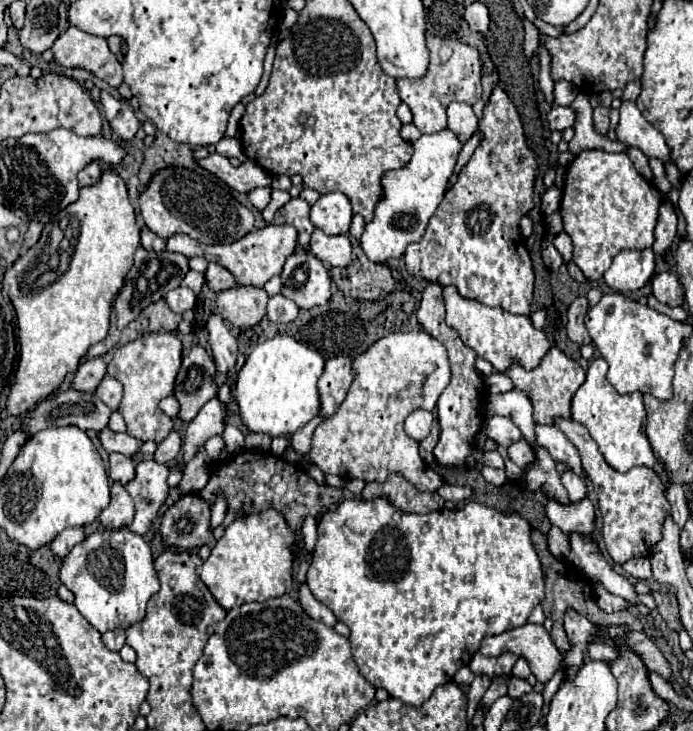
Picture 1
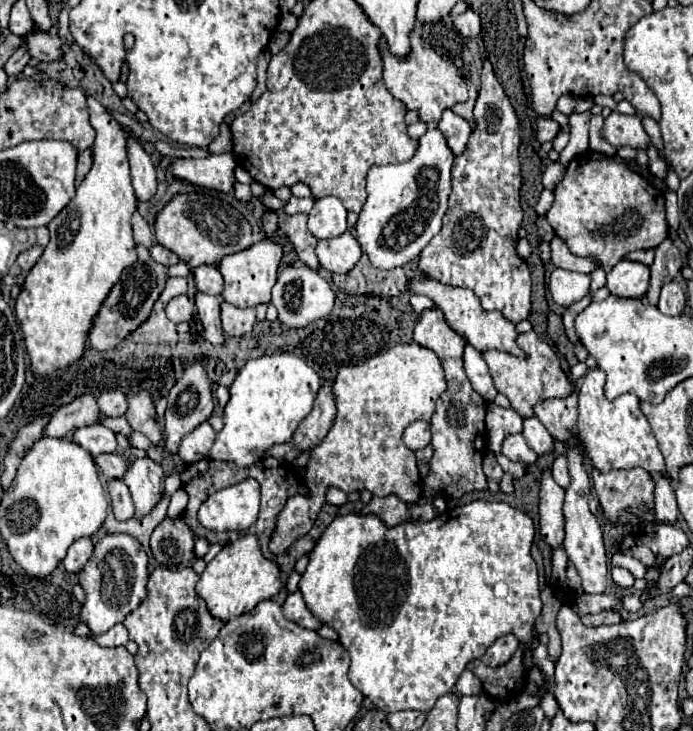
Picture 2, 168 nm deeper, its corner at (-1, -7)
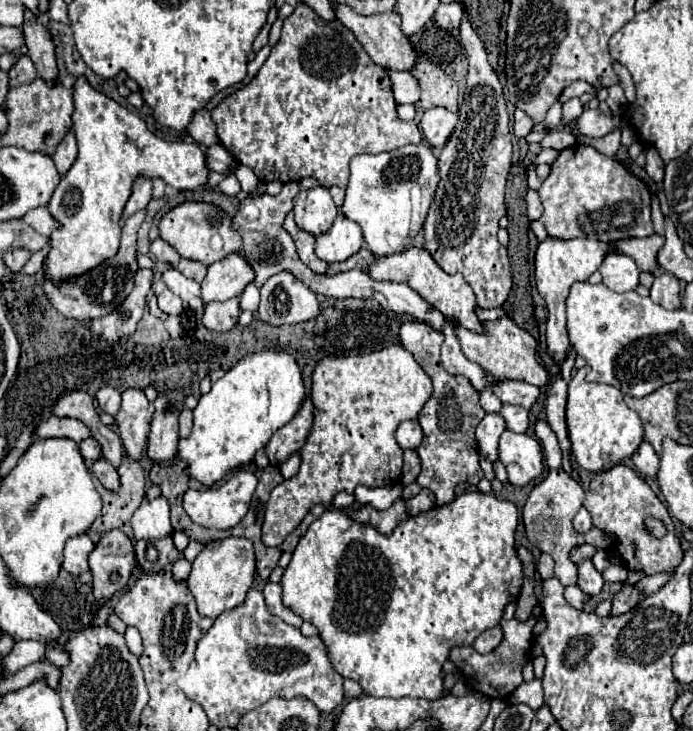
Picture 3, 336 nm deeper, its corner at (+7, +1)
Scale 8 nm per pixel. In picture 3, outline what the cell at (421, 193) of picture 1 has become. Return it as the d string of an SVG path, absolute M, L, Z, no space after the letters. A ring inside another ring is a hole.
M427 143L405 145L391 153L355 155L349 163L349 183L341 211L357 221L373 255L391 255L411 247L413 237L421 231L429 205L439 183L437 157Z

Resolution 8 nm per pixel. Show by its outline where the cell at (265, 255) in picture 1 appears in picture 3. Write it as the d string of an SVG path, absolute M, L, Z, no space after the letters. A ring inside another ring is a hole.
M241 253L229 255L223 261L209 265L209 271L201 283L203 303L227 301L239 297L241 291L253 281L253 271Z

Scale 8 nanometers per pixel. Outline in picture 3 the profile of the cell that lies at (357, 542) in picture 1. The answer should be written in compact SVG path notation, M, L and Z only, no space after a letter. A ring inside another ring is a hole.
M475 491L475 493L463 493L455 497L451 503L443 507L433 507L427 513L419 513L417 517L409 517L407 521L399 523L391 535L383 535L371 525L361 525L349 519L339 509L327 509L319 519L315 519L307 533L299 539L299 545L293 551L291 563L283 571L281 587L283 587L283 603L297 613L303 621L313 623L319 629L319 637L323 639L327 647L329 661L333 669L345 677L357 681L367 695L375 697L423 697L423 699L439 699L445 695L443 689L443 663L449 657L449 651L457 645L473 645L475 637L481 635L485 629L491 629L499 623L503 609L509 601L519 597L521 583L523 583L523 571L521 561L515 553L515 527L519 523L517 507L509 501L501 501L493 495Z

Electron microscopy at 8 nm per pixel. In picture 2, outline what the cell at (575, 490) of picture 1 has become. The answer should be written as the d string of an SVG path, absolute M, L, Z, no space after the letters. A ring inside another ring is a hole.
M557 457L553 467L551 467L551 473L553 473L553 479L563 487L567 489L569 483L571 483L571 477L569 477L569 467L567 467L567 459L565 457Z

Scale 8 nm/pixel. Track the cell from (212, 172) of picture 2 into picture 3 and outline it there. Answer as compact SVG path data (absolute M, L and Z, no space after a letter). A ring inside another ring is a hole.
M77 77L73 85L73 107L75 109L71 119L73 119L73 133L77 137L79 155L71 165L71 169L67 171L67 175L61 177L61 183L57 185L49 201L51 215L61 223L61 229L53 231L51 235L51 245L45 261L45 271L53 281L79 277L117 253L119 237L121 237L119 217L123 213L123 207L131 195L137 177L147 177L147 179L161 177L167 185L181 191L181 189L195 189L199 185L205 185L209 173L209 169L205 167L205 153L197 143L165 141L153 135L139 115L119 105L117 101L109 99L107 95L95 91L85 77Z

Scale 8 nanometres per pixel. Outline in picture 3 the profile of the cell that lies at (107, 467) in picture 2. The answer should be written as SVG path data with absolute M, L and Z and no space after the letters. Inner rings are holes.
M87 437L85 441L81 441L81 443L79 443L79 451L81 451L83 459L89 461L89 463L101 457L101 447L99 447L99 443L97 443L93 437Z

